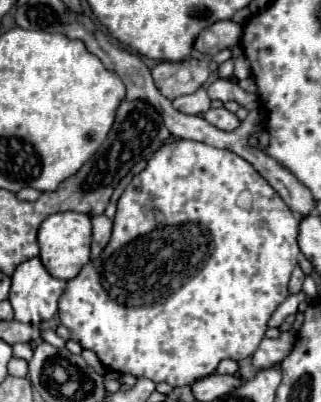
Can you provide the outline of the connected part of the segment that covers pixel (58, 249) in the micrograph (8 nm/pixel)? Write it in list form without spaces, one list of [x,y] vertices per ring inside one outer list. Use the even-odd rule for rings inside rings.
[[[65,211],[65,213],[55,213],[49,215],[41,227],[39,227],[39,235],[37,235],[37,243],[41,249],[39,259],[43,261],[45,269],[63,281],[69,281],[73,277],[79,275],[79,271],[83,269],[83,265],[89,263],[89,245],[91,245],[91,219],[83,213],[75,213],[75,211]]]

